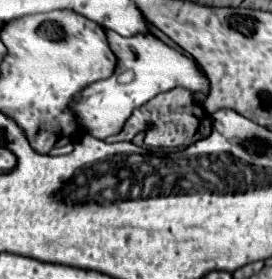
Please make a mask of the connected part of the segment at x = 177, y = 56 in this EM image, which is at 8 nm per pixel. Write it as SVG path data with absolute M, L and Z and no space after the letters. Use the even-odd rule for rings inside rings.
M106 29L106 37L108 37L108 45L114 51L118 65L112 77L96 81L88 87L84 87L74 101L70 101L70 113L76 117L76 123L80 125L80 129L96 139L106 139L110 135L116 135L126 119L132 115L134 109L138 109L140 105L148 103L150 99L154 99L160 93L166 93L174 87L184 87L190 89L194 93L202 93L204 97L210 95L210 83L204 75L204 71L198 67L198 63L190 57L186 57L184 53L176 51L174 47L166 45L162 39L154 37L152 33L142 33L142 35L132 35L132 37L122 37L110 29ZM126 67L134 67L134 83L130 85L118 85L116 77L126 69Z

